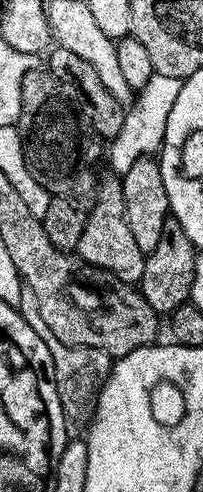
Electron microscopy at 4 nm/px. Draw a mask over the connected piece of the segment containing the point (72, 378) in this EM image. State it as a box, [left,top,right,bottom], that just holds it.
[18,284,114,424]

